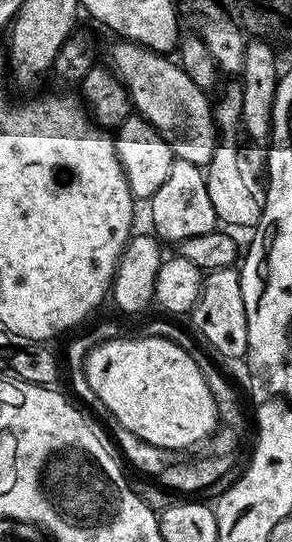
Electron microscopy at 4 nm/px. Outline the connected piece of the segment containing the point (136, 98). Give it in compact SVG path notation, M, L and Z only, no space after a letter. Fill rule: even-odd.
M117 40L109 50L109 58L113 72L129 92L132 109L146 118L163 140L167 140L174 159L182 158L206 167L219 141L218 128L213 121L210 95L187 76L185 66L176 66L172 57L156 54L154 50L128 40Z

